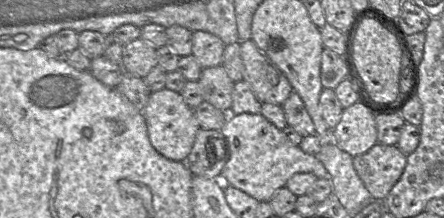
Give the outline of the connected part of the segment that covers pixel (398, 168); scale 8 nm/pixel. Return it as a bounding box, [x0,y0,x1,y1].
[354,143,407,201]

